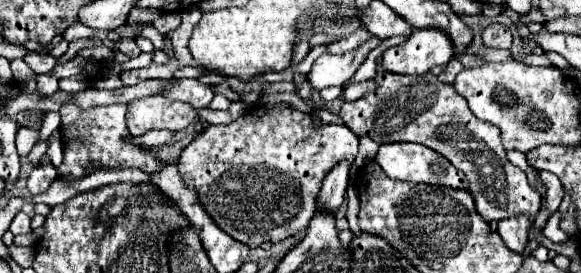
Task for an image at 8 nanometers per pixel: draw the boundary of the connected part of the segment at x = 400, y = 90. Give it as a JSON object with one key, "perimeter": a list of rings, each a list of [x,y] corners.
{"perimeter":[[[382,67],[374,79],[378,83],[376,91],[366,93],[358,101],[346,101],[338,113],[350,131],[358,137],[368,135],[378,145],[412,141],[438,151],[466,173],[476,209],[486,221],[500,221],[514,215],[528,215],[534,221],[542,197],[532,191],[526,173],[508,161],[500,141],[500,129],[478,121],[452,85],[440,83],[434,73],[400,75],[388,73]]]}

